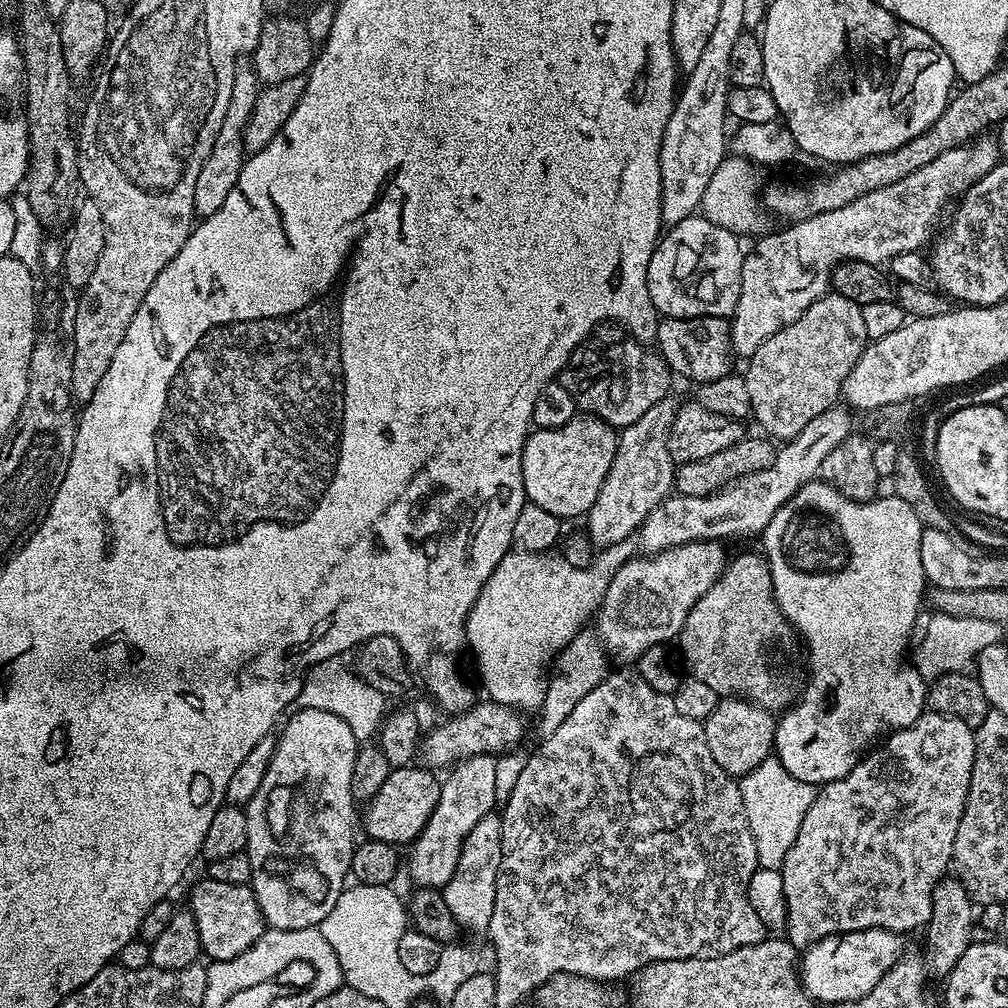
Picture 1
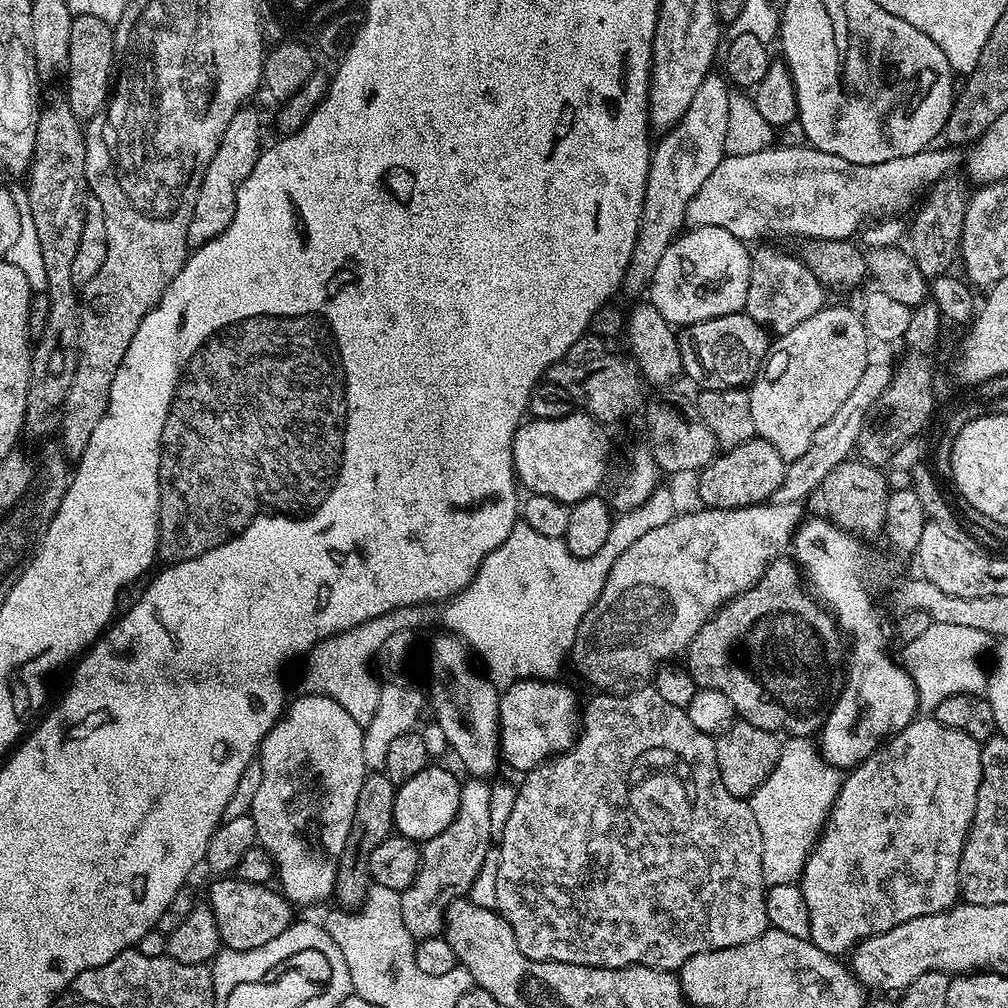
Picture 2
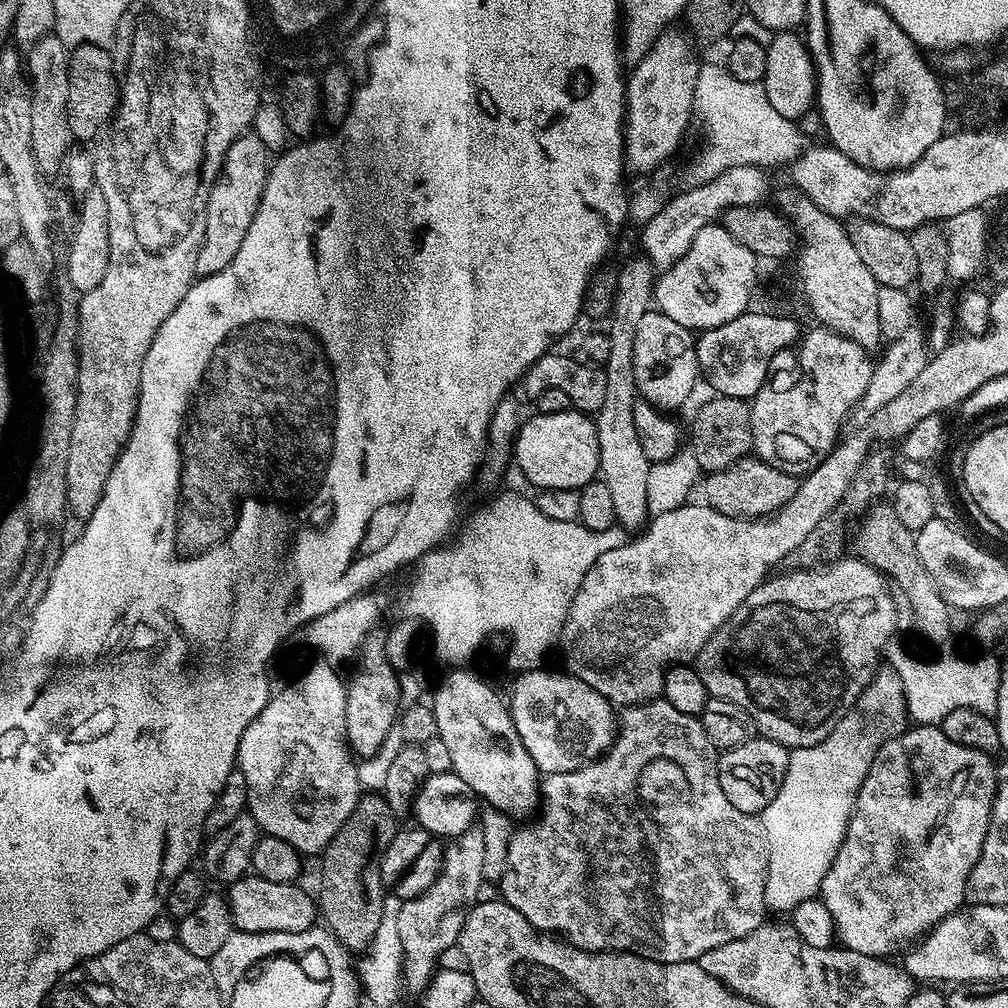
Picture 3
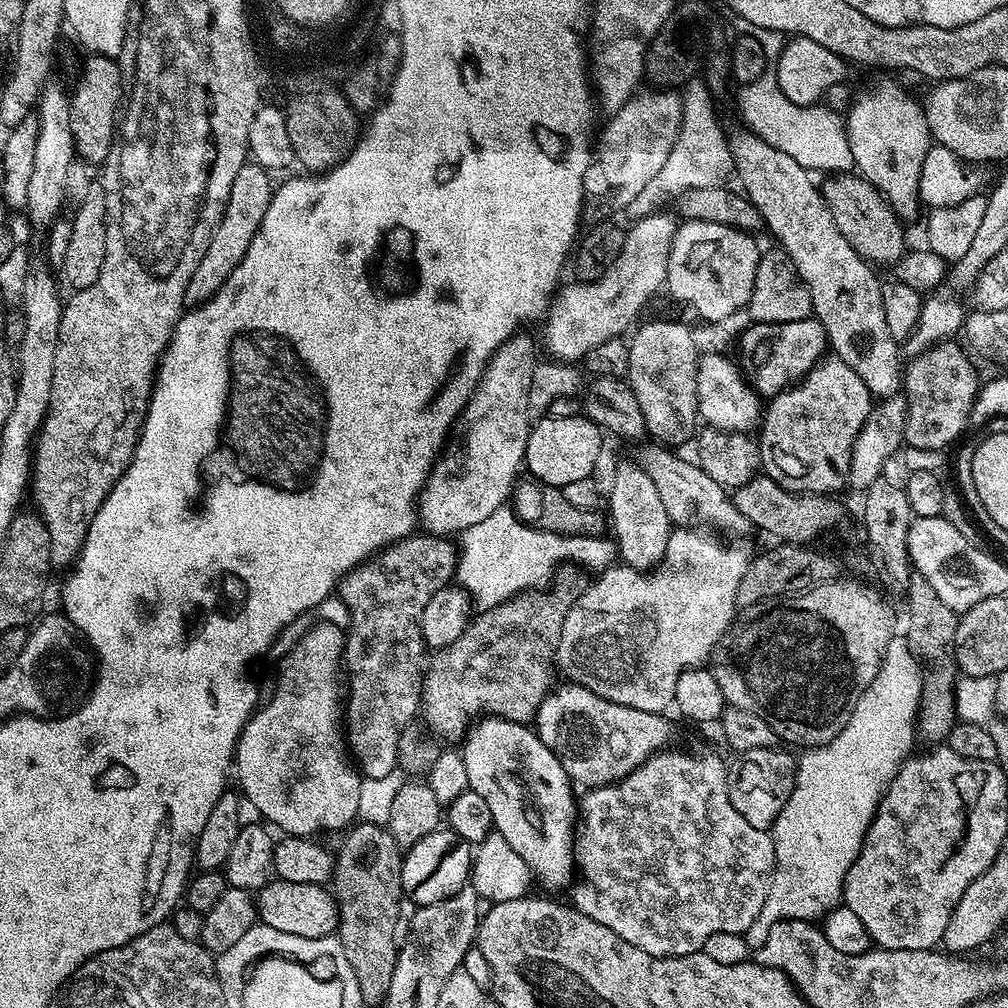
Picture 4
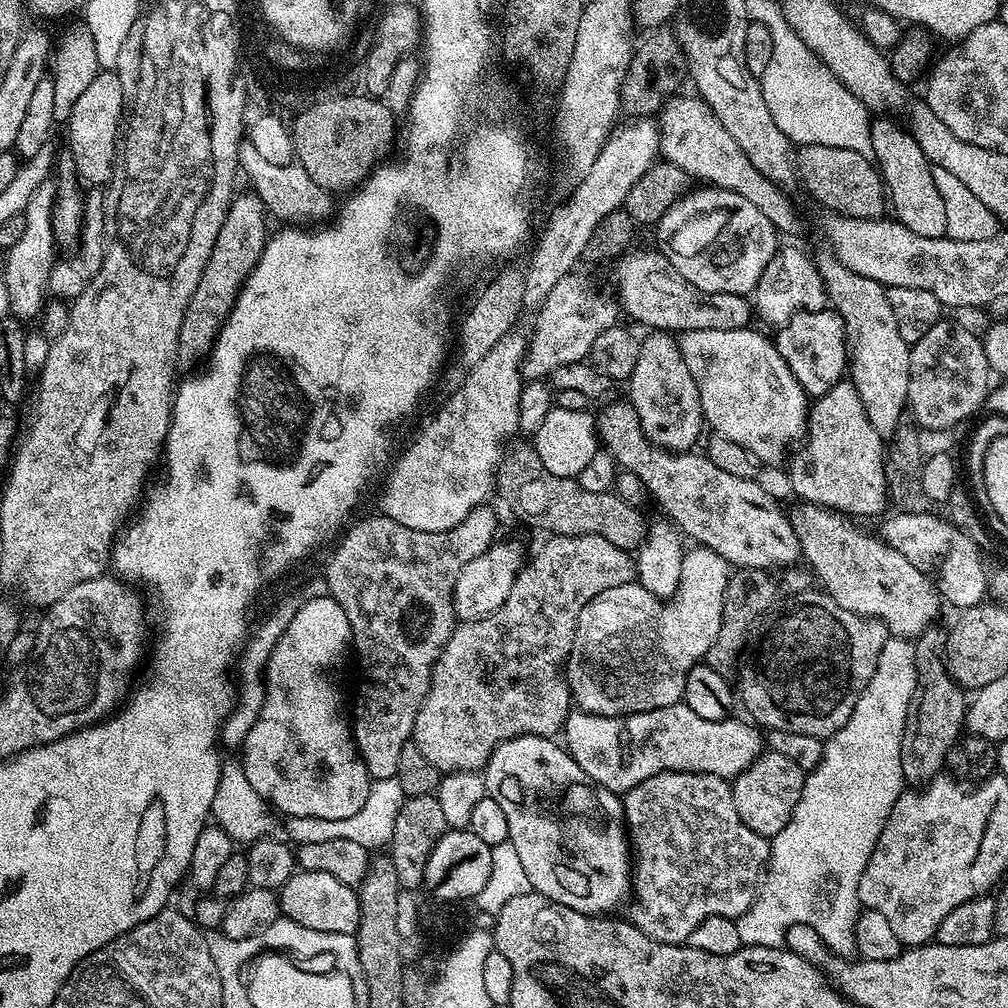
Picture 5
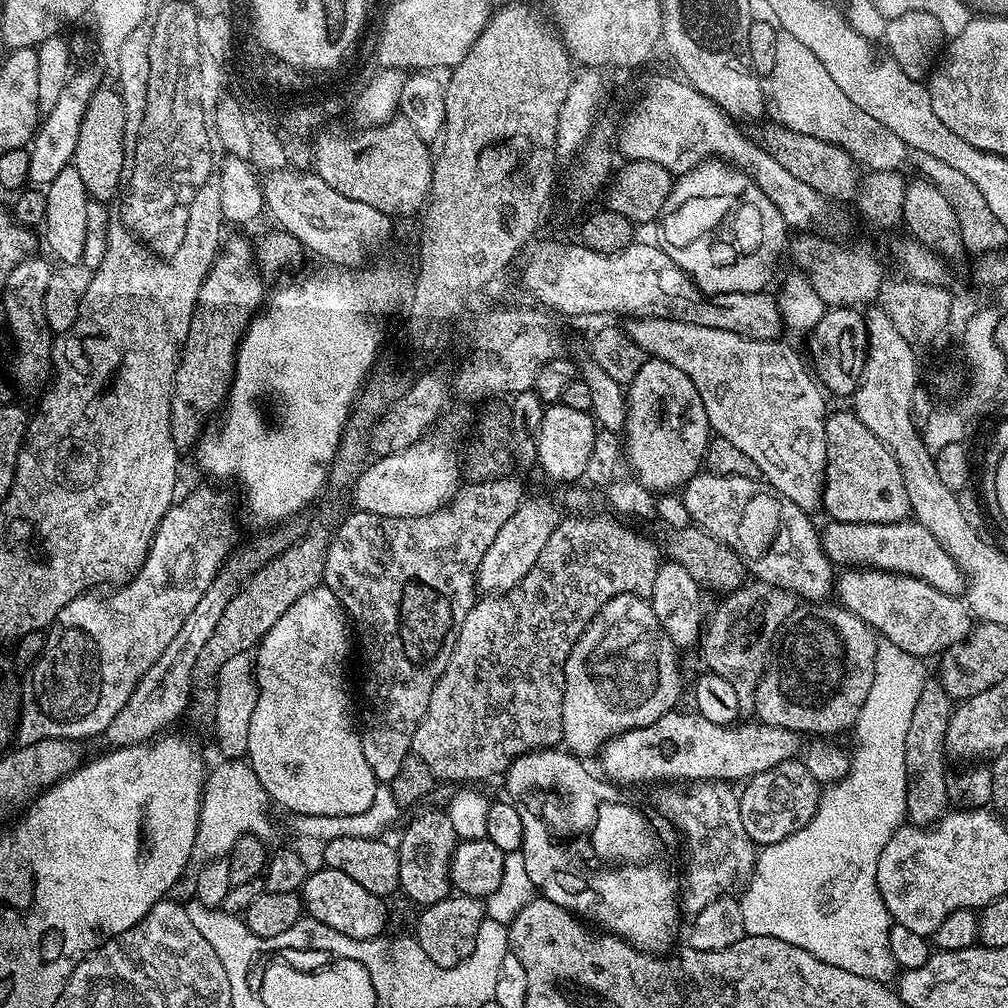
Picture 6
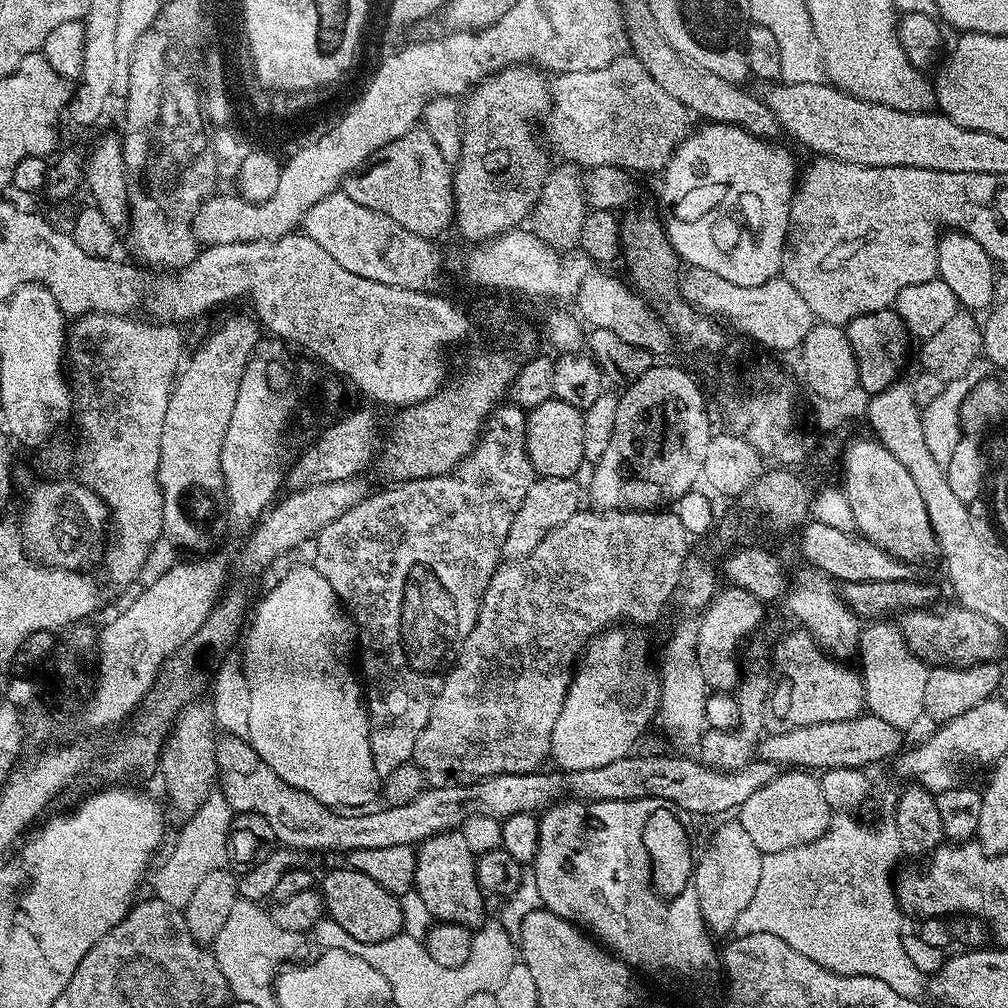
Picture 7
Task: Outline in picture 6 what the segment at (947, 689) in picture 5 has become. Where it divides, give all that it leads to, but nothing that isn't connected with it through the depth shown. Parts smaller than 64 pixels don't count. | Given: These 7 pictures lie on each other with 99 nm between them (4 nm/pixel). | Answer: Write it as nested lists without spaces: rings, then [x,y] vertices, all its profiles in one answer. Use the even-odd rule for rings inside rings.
[[[925,691],[912,712],[910,730],[904,739],[904,760],[915,779],[916,776],[918,778],[917,784],[916,781],[914,784],[915,799],[911,801],[910,808],[912,814],[921,820],[919,823],[924,826],[931,826],[937,820],[943,819],[950,806],[946,784],[947,734],[952,715],[952,706],[949,705],[951,703],[943,691]]]

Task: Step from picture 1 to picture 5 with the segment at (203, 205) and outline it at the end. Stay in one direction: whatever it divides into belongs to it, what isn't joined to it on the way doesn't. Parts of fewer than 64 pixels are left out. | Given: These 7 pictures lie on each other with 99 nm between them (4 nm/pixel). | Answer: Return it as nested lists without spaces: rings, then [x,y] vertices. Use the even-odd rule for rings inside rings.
[[[247,190],[232,199],[228,213],[222,222],[222,230],[218,230],[218,238],[214,242],[214,250],[210,250],[210,258],[206,262],[206,270],[202,270],[202,278],[190,294],[190,302],[182,318],[180,331],[180,347],[178,356],[181,361],[192,364],[196,359],[207,357],[216,342],[216,335],[224,324],[224,319],[236,304],[236,295],[244,287],[248,275],[254,270],[258,258],[268,243],[270,228],[264,225],[266,211],[262,198],[252,190]]]

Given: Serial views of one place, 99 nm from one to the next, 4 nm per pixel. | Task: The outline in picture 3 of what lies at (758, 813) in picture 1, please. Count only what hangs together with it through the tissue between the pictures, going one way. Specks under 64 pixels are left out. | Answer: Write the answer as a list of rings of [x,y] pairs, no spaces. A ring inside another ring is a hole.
[[[891,670],[877,671],[860,696],[858,708],[872,712],[872,728],[862,717],[852,714],[841,720],[836,731],[818,746],[791,749],[786,778],[763,810],[762,823],[768,843],[764,902],[771,911],[773,908],[776,912],[791,913],[800,902],[819,893],[822,878],[826,878],[826,870],[830,870],[842,846],[856,796],[876,751],[885,740],[905,731],[910,720],[902,682]]]

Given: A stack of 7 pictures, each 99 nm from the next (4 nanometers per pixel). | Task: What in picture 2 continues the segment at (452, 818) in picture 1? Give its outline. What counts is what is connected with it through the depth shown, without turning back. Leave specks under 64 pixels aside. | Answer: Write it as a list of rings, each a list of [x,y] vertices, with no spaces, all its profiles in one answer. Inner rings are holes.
[[[465,779],[460,785],[458,814],[454,814],[454,822],[450,822],[450,826],[446,826],[442,834],[434,834],[434,838],[423,841],[420,848],[420,868],[416,871],[414,882],[400,893],[402,922],[417,941],[441,935],[444,911],[452,900],[469,895],[483,866],[483,860],[493,847],[494,833],[490,822],[491,788],[492,785],[487,779]]]

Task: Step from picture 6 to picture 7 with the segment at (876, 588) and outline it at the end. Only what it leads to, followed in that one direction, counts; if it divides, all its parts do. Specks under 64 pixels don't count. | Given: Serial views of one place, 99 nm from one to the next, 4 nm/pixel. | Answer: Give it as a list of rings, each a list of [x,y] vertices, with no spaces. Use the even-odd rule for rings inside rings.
[[[956,602],[941,612],[932,611],[936,610],[913,610],[906,616],[909,628],[906,639],[912,651],[929,665],[980,666],[1003,654],[1006,633],[997,624],[990,622],[986,614],[974,614],[974,610]]]

